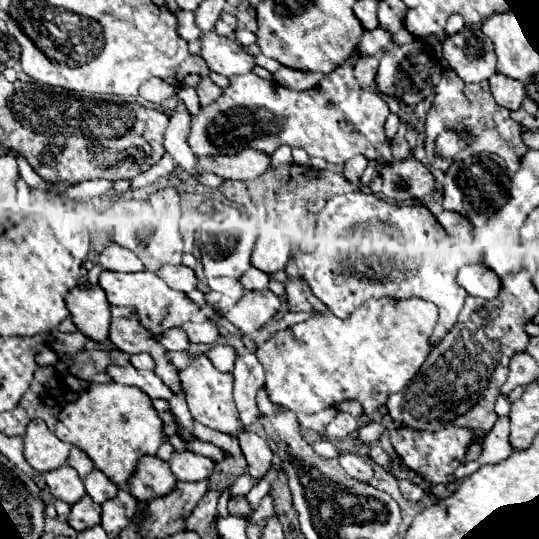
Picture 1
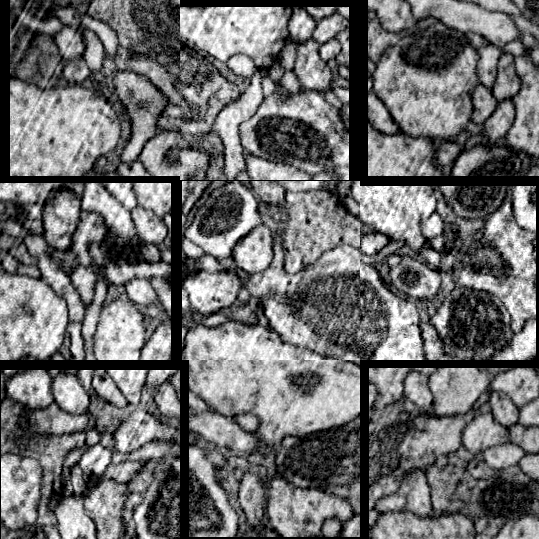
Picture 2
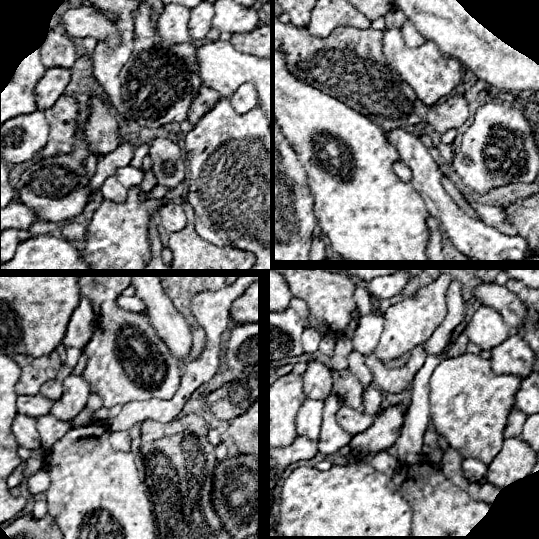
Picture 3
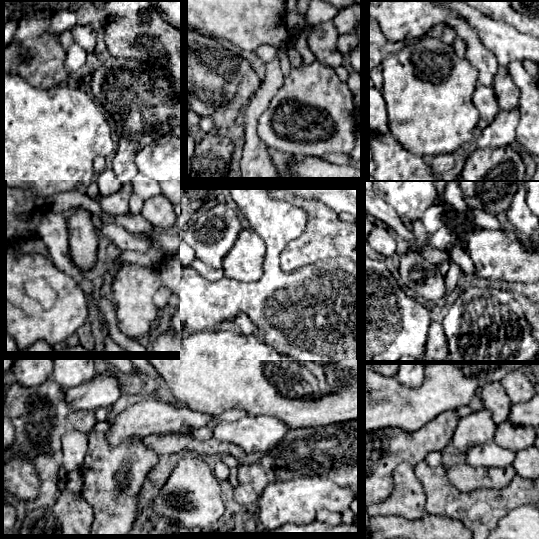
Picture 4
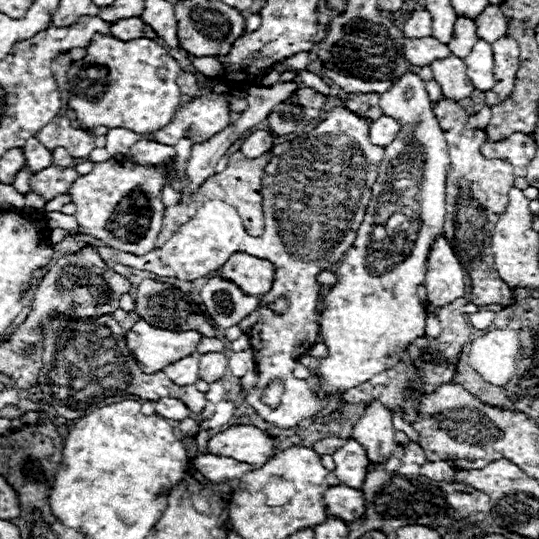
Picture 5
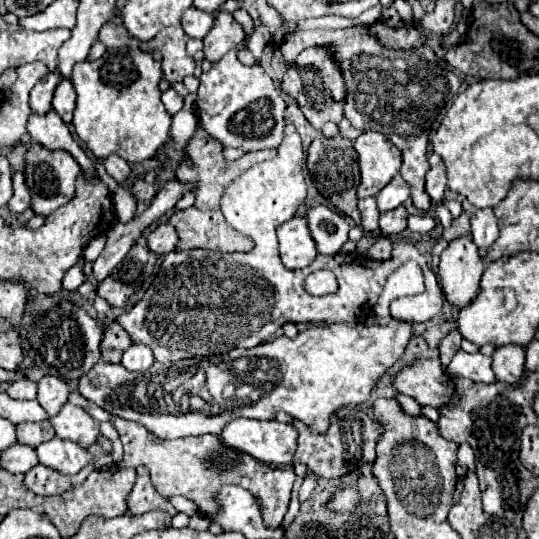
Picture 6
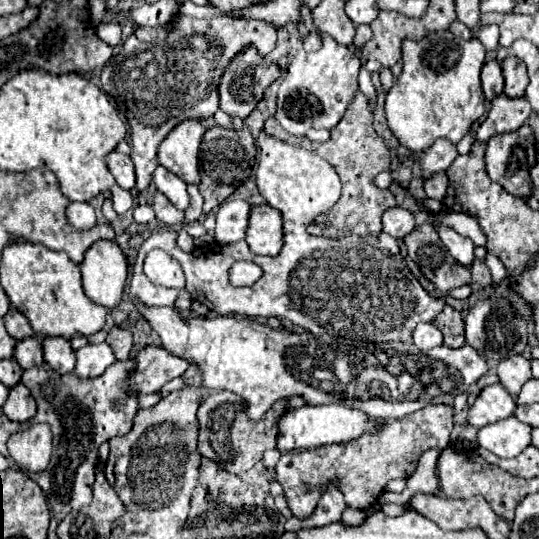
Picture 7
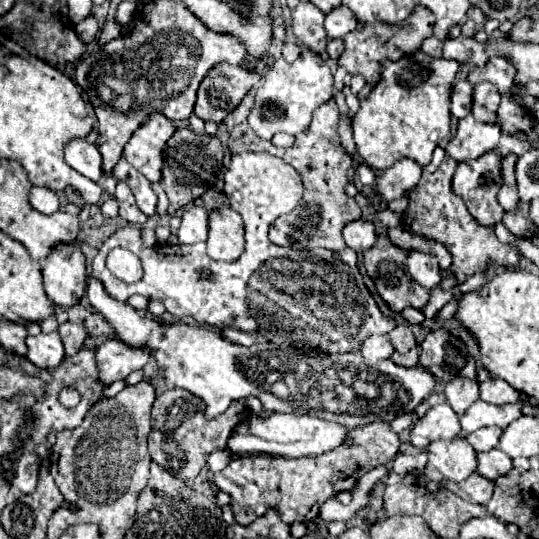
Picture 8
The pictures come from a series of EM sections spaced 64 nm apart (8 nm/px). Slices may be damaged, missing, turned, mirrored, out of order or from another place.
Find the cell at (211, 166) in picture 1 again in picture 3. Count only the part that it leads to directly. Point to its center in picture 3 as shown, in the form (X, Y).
(173, 329)

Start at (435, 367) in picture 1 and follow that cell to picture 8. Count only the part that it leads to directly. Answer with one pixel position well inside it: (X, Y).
(298, 486)

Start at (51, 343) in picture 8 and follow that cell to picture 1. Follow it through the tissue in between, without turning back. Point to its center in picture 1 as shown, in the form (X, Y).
(189, 466)

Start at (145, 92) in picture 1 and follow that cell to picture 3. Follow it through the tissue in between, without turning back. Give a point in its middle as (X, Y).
(121, 440)

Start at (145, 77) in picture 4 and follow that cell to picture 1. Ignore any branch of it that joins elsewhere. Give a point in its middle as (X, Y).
(126, 334)

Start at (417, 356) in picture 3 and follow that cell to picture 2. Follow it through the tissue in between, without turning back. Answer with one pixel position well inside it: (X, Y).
(84, 281)

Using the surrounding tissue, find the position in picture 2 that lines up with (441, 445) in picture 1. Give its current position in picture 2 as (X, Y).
(304, 505)

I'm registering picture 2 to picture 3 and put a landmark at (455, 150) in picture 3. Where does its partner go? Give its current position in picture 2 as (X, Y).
(225, 472)

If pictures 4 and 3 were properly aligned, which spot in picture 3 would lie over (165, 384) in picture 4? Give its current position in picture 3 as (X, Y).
(435, 248)

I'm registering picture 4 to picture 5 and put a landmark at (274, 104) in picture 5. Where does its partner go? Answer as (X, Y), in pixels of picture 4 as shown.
(423, 254)

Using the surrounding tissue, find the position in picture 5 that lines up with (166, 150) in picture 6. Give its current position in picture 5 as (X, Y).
(168, 137)

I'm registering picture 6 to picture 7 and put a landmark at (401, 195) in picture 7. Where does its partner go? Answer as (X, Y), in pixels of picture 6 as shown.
(160, 212)

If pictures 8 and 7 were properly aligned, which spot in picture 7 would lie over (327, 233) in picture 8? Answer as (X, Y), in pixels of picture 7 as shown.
(365, 221)

